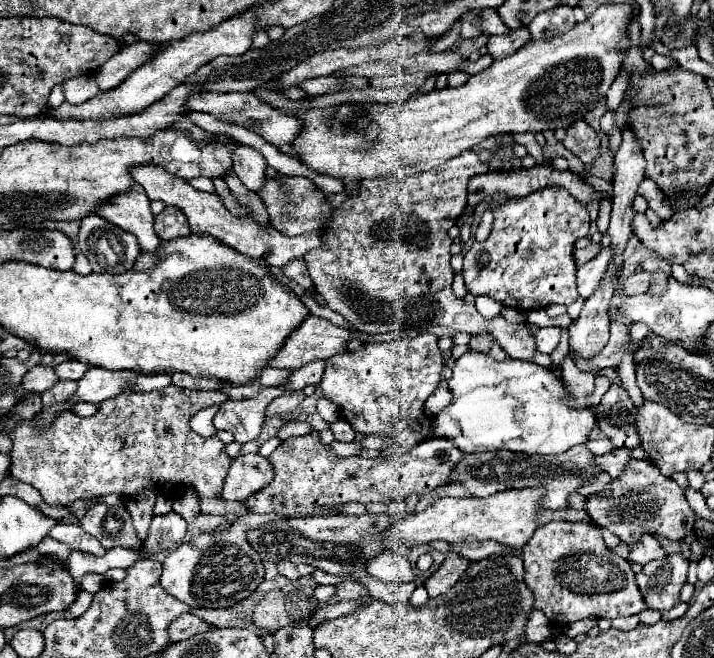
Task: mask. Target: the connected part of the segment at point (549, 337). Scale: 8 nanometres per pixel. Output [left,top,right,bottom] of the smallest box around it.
[535,327,559,353]

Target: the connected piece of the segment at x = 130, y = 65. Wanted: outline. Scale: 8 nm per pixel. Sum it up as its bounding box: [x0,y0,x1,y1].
[95,41,155,91]

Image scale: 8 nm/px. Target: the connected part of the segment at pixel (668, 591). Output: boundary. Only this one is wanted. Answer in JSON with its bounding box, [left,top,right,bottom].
[637,553,689,611]

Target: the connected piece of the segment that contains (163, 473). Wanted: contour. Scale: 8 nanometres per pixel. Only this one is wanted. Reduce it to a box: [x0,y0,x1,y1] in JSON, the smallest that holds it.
[9,385,251,519]

